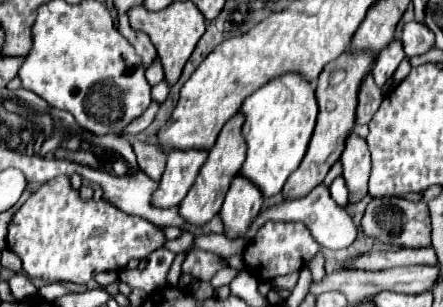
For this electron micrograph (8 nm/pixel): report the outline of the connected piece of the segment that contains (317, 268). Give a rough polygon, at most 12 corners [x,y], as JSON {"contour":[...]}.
{"contour":[[317,253],[307,265],[313,281],[325,277],[323,253]]}

